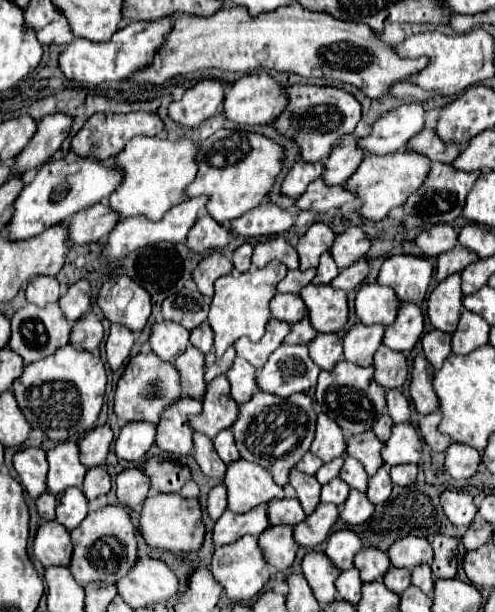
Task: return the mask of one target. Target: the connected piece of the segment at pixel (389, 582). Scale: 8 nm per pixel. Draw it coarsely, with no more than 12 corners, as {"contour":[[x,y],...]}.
{"contour":[[393,570],[385,574],[383,584],[401,594],[411,586],[409,570]]}

